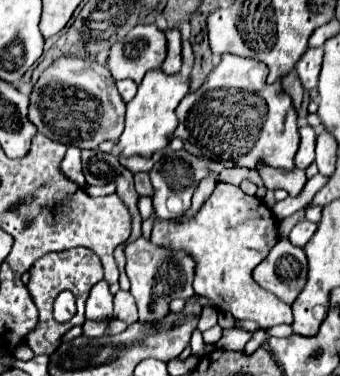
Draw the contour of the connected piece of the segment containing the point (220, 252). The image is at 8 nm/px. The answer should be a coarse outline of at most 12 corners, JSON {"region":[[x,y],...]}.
{"region":[[218,182],[158,246],[196,260],[196,294],[262,328],[292,308],[252,270],[278,242],[270,208]]}

